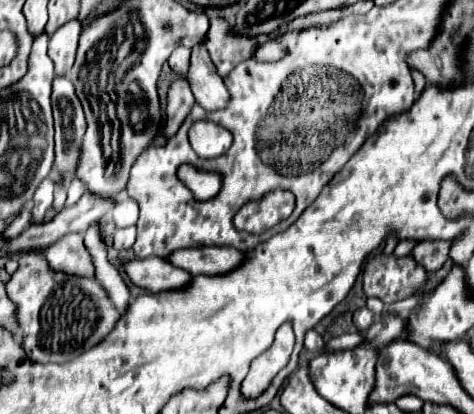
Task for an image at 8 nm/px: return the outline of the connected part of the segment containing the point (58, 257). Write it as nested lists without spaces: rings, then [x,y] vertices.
[[[68,233],[60,237],[56,243],[40,249],[40,253],[54,271],[62,271],[68,275],[86,275],[86,277],[94,275],[90,255],[84,249],[80,233]]]

